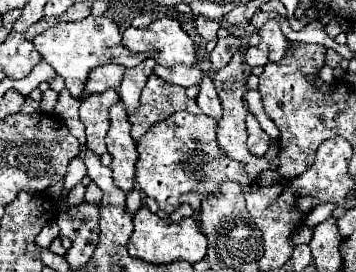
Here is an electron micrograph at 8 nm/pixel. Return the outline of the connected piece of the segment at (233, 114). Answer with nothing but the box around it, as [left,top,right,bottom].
[214,45,272,177]

